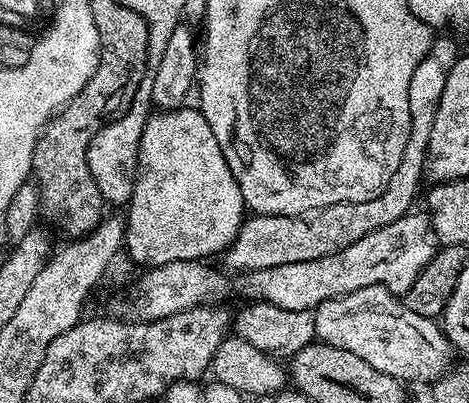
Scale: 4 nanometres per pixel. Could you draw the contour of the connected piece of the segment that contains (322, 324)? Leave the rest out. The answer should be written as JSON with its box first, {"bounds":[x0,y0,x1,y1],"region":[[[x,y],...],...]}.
{"bounds":[312,287,450,383],"region":[[[362,287],[345,297],[335,297],[316,306],[312,313],[315,340],[330,347],[342,347],[350,355],[370,363],[374,371],[390,375],[402,383],[431,383],[449,368],[450,342],[443,328],[433,318],[410,311],[397,294],[386,287]]]}

